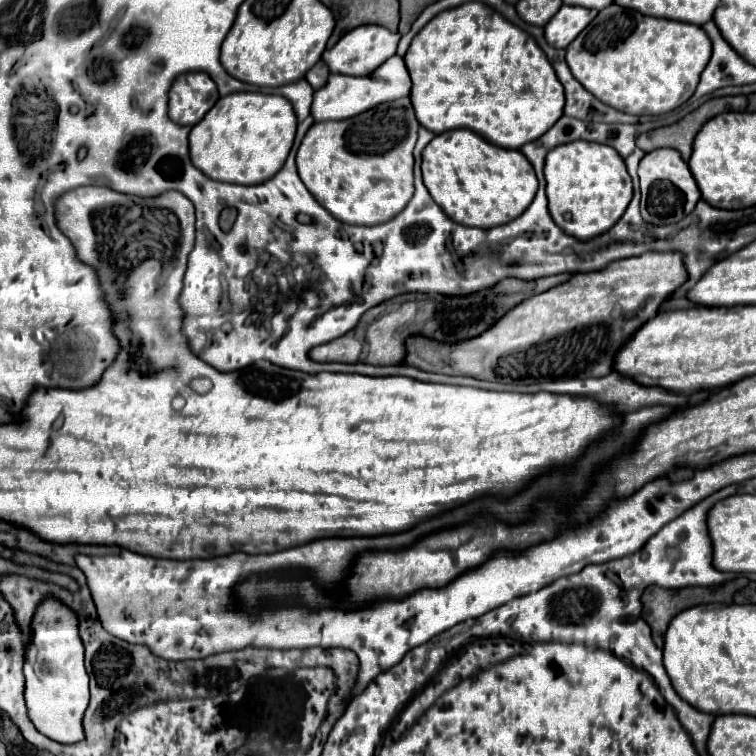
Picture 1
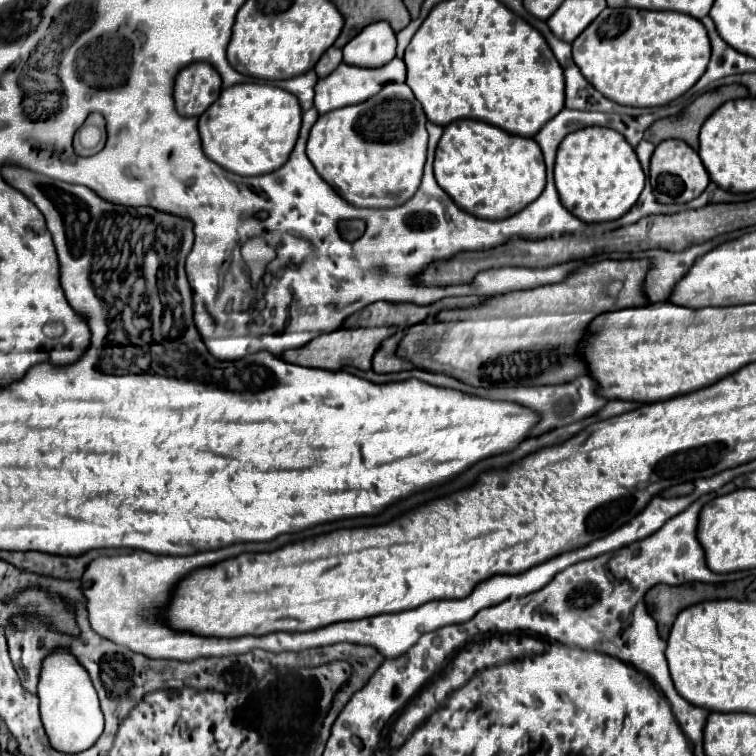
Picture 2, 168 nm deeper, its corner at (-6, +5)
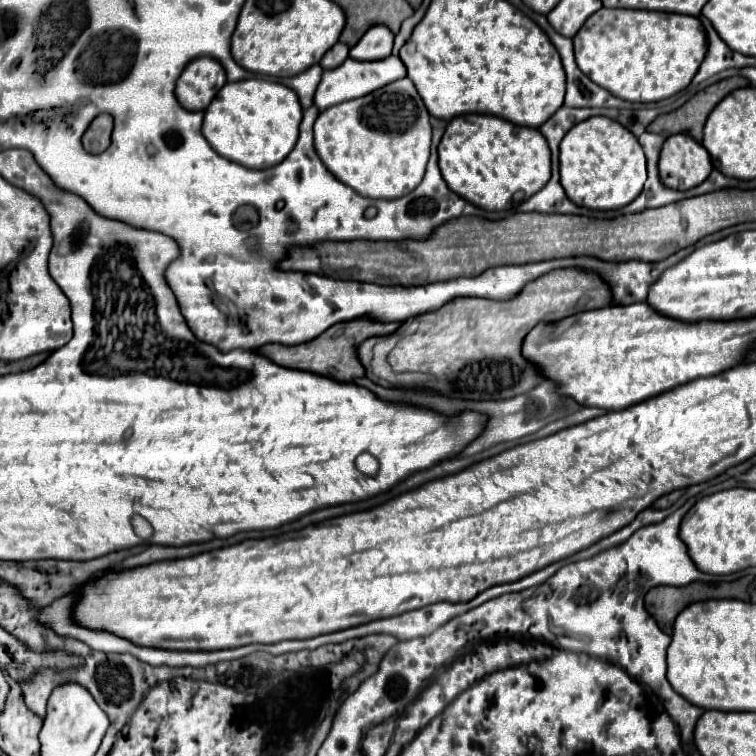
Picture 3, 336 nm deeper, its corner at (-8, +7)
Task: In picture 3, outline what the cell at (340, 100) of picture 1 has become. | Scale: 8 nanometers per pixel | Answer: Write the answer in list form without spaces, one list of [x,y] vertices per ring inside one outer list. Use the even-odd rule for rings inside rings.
[[[389,56],[387,60],[375,60],[375,62],[359,62],[359,60],[347,58],[341,66],[323,72],[323,78],[321,78],[317,92],[315,92],[315,106],[319,110],[327,110],[335,104],[355,100],[355,98],[361,98],[369,92],[375,92],[377,88],[383,88],[403,76],[407,76],[407,68],[399,56]]]

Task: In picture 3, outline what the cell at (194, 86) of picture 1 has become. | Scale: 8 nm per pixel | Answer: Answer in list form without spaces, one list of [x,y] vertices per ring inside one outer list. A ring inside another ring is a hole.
[[[203,56],[189,62],[177,80],[175,96],[185,110],[205,110],[227,82],[219,60]]]

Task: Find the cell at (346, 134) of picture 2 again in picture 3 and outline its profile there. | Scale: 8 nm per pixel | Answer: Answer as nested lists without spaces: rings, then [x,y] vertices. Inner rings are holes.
[[[409,78],[363,98],[323,110],[315,122],[315,150],[327,170],[365,198],[401,198],[423,180],[431,148],[429,112]]]

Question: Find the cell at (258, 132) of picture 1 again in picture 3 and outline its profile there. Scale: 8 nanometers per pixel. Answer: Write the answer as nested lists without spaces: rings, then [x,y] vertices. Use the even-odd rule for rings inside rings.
[[[261,78],[229,82],[205,110],[203,136],[223,158],[245,168],[263,170],[279,164],[293,150],[299,136],[301,114],[299,98],[283,84]]]

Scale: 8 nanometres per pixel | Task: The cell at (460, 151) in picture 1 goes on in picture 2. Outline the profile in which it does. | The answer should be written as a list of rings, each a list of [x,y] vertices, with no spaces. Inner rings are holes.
[[[455,120],[445,126],[435,152],[437,184],[469,214],[503,220],[521,212],[545,188],[545,162],[533,138],[509,134],[481,120]]]

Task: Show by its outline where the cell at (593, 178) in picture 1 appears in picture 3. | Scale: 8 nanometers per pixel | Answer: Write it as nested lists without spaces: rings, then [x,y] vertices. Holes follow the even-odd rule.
[[[595,116],[575,124],[561,140],[561,184],[569,200],[589,210],[617,210],[631,204],[647,180],[645,154],[637,138],[619,122]]]

